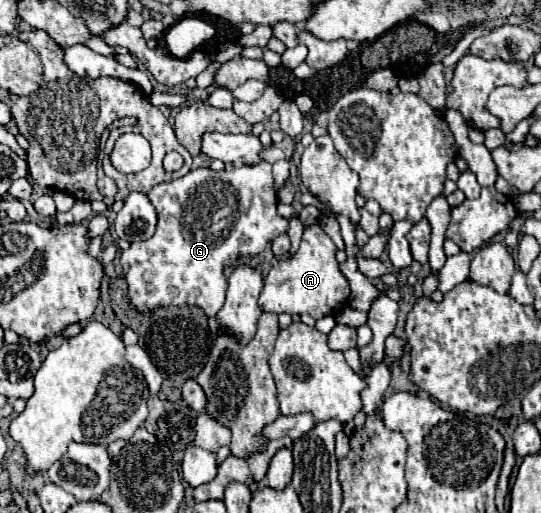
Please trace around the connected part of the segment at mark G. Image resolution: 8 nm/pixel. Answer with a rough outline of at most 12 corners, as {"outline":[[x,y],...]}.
{"outline":[[269,162],[153,186],[121,252],[129,304],[213,318],[223,270],[289,220]]}

